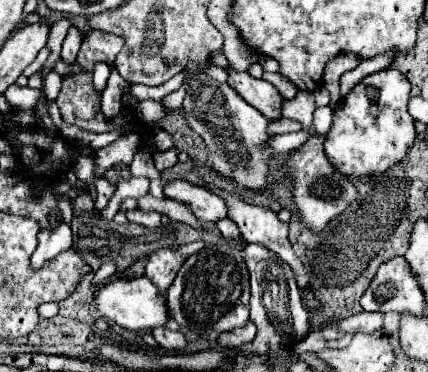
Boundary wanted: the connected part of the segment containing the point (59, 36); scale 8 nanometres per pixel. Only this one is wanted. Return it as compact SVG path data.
M63 17L63 19L57 19L57 21L51 23L49 41L47 41L47 45L49 45L49 49L51 49L51 55L49 55L47 63L45 63L45 69L41 71L43 77L45 77L45 75L51 71L51 67L61 59L61 55L59 55L59 53L61 53L61 43L63 43L63 39L65 39L65 35L67 35L69 25L71 25L69 17Z

